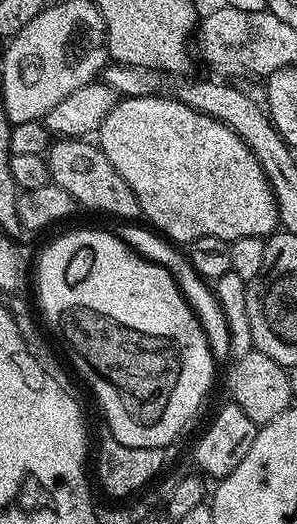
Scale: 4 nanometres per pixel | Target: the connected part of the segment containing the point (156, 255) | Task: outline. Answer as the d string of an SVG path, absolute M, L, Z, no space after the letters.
M121 225L121 228L116 228L115 233L132 251L138 251L144 259L158 263L159 266L167 268L172 273L173 278L177 281L177 286L181 288L182 295L189 302L193 314L196 315L198 321L201 322L202 329L205 330L205 339L209 343L209 351L214 360L221 361L221 359L230 358L233 338L229 332L227 317L219 305L214 288L198 275L197 270L189 264L188 258L182 252L180 255L176 251L178 248L168 238L162 237L156 230L150 229L148 226L145 226L146 228L133 226L137 225Z

